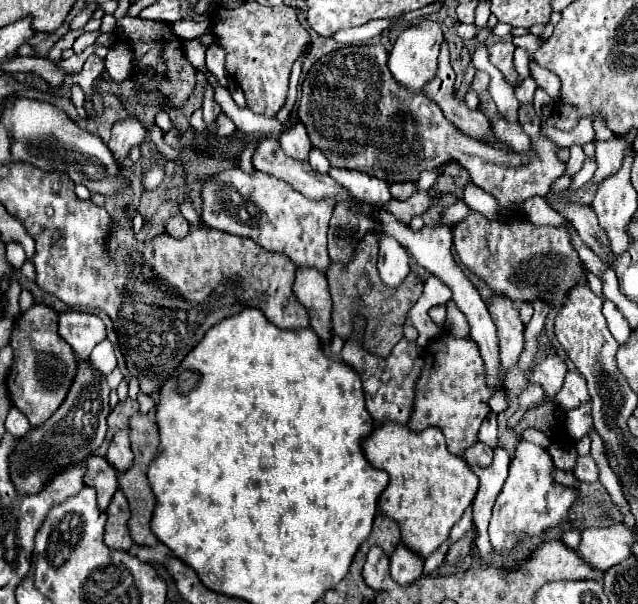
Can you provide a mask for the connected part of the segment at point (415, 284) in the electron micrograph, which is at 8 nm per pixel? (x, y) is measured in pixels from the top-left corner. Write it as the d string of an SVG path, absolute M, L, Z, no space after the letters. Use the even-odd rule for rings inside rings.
M366 233L360 245L356 247L356 257L348 265L344 263L330 263L326 269L326 279L332 295L332 327L334 331L342 337L348 339L352 333L352 315L362 313L368 321L366 327L366 337L364 337L364 347L380 357L388 357L392 347L404 337L402 323L410 307L418 301L422 295L424 281L416 275L412 275L412 285L400 285L396 289L388 289L376 269L376 257L378 257L378 235L376 233Z

